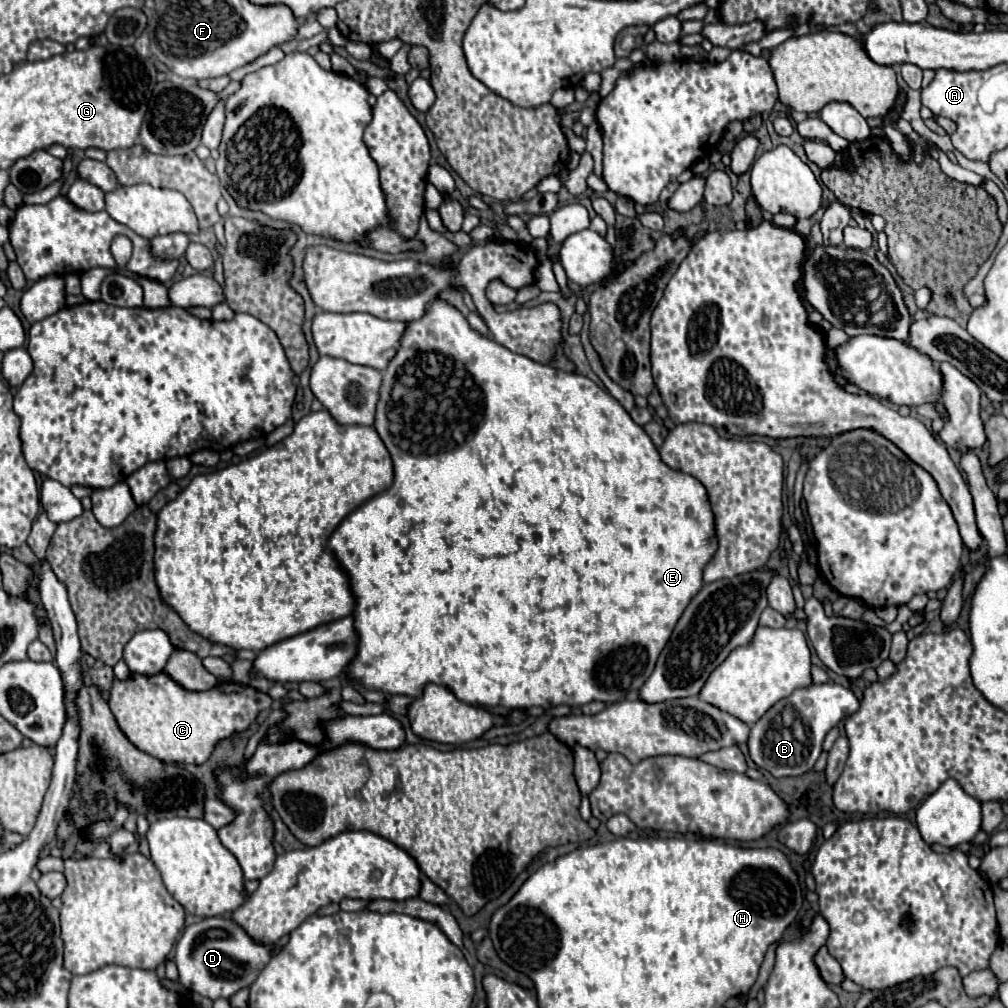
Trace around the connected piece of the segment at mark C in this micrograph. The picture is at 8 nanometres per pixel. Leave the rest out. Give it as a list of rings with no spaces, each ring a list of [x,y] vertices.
[[[157,673],[155,677],[131,675],[127,681],[113,681],[109,697],[109,707],[117,719],[117,725],[137,749],[165,763],[191,763],[191,765],[205,763],[211,757],[217,743],[231,739],[233,733],[247,731],[257,719],[259,711],[270,708],[271,704],[272,699],[266,693],[239,683],[219,683],[209,691],[191,693],[179,687],[175,681],[171,681],[165,673]]]

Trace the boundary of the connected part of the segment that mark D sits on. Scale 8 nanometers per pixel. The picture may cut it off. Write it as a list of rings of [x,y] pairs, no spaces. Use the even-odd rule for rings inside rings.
[[[209,917],[185,927],[175,945],[175,963],[179,969],[179,981],[209,999],[229,999],[243,987],[249,987],[263,965],[271,959],[273,945],[259,945],[239,925],[221,917]]]

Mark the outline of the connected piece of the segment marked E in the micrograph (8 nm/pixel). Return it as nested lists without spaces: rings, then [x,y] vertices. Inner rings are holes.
[[[433,299],[421,319],[409,321],[405,325],[405,333],[401,337],[399,351],[395,353],[395,357],[389,361],[389,365],[383,371],[383,383],[381,383],[381,389],[379,389],[379,401],[377,401],[377,413],[375,413],[373,427],[379,433],[381,441],[385,443],[385,447],[387,447],[387,451],[393,459],[393,471],[395,471],[393,485],[387,491],[383,491],[383,493],[375,495],[373,499],[369,499],[367,503],[363,503],[361,507],[357,507],[351,515],[347,515],[327,541],[327,547],[335,553],[335,559],[339,561],[339,565],[343,567],[343,571],[349,577],[351,593],[355,597],[353,627],[355,627],[355,633],[357,633],[359,641],[357,641],[355,659],[345,667],[345,675],[349,679],[357,679],[365,689],[383,691],[383,693],[389,693],[389,695],[411,695],[411,697],[421,697],[425,685],[431,681],[431,683],[437,683],[437,685],[447,685],[465,703],[479,703],[479,705],[487,705],[487,707],[501,705],[501,707],[507,707],[507,709],[585,705],[589,701],[617,703],[629,691],[641,689],[641,685],[653,673],[657,657],[659,657],[661,649],[665,647],[665,643],[669,641],[677,619],[681,617],[683,609],[689,605],[691,597],[695,597],[695,593],[701,589],[701,585],[703,585],[703,565],[707,565],[707,561],[711,559],[711,553],[715,553],[713,513],[711,513],[711,507],[709,507],[709,501],[707,501],[707,493],[705,493],[703,485],[699,485],[699,481],[695,481],[695,477],[679,473],[679,471],[663,465],[655,445],[651,443],[651,439],[643,431],[643,427],[635,425],[633,419],[629,417],[629,413],[607,391],[603,391],[597,383],[593,383],[591,379],[587,379],[583,375],[565,373],[565,371],[557,371],[551,365],[535,363],[533,359],[529,359],[525,355],[519,355],[519,353],[513,353],[507,347],[499,345],[497,341],[493,341],[489,337],[483,337],[479,331],[471,329],[471,325],[461,315],[461,311],[457,307],[453,307],[451,303],[447,303],[445,299]]]

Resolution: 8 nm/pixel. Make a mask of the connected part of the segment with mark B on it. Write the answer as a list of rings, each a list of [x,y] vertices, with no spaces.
[[[811,683],[809,687],[803,689],[795,689],[789,697],[777,701],[753,727],[751,727],[751,735],[747,741],[749,747],[749,755],[755,761],[755,765],[767,773],[771,773],[773,777],[789,777],[789,775],[801,775],[813,769],[819,753],[821,753],[821,745],[825,735],[845,717],[849,717],[851,713],[855,713],[855,709],[859,709],[859,701],[853,695],[851,689],[837,685],[837,683]]]

